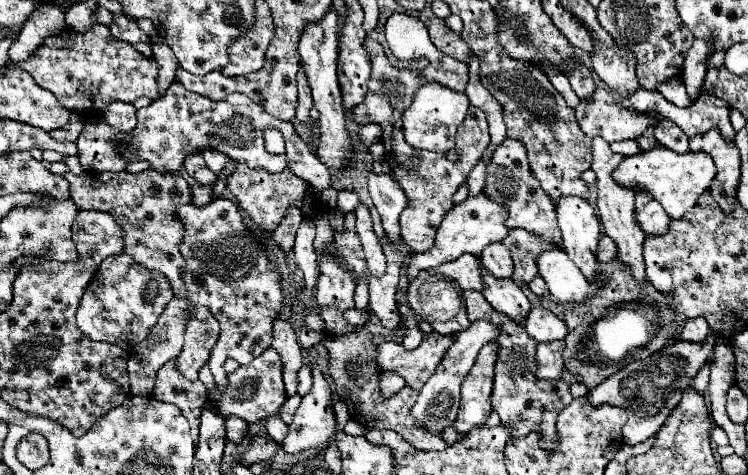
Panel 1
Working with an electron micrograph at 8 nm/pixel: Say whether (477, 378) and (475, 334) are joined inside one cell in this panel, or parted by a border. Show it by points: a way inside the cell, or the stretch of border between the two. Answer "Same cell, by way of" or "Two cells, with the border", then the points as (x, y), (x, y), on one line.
Two cells, with the border (453, 426), (459, 411), (460, 389), (463, 380), (471, 371), (473, 364), (475, 364), (481, 348), (485, 344), (494, 341)

